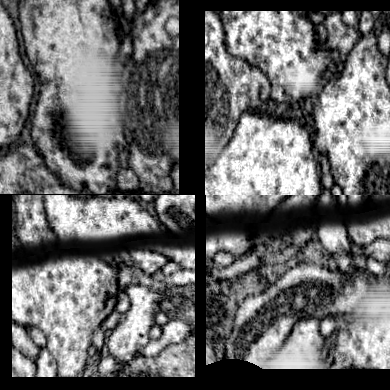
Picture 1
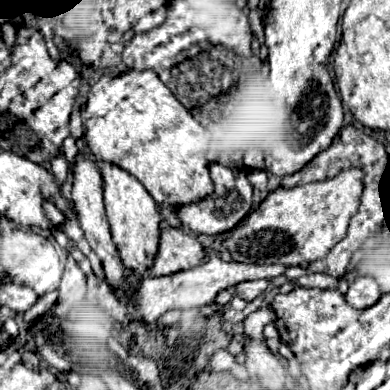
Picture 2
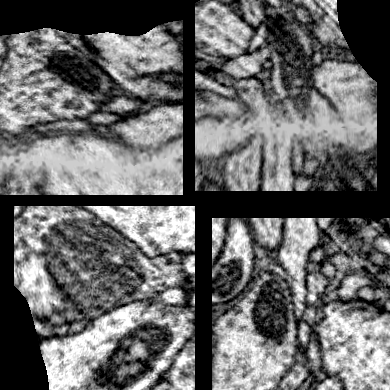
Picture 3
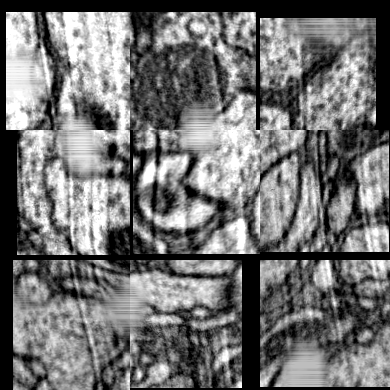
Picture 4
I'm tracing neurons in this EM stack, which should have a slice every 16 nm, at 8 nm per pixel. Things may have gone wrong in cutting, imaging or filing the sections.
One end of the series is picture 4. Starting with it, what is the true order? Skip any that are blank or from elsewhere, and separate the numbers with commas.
4, 1, 2, 3

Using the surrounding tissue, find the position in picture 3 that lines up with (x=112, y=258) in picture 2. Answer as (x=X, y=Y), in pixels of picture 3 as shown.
(x=223, y=111)

